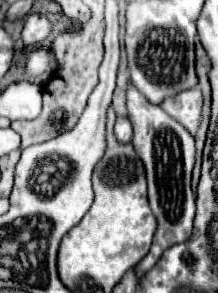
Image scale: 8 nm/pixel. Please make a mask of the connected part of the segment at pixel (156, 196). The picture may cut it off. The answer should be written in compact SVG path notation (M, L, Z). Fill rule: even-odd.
M131 83L127 87L127 111L133 125L133 147L145 165L147 187L149 187L149 207L157 219L157 231L151 251L135 267L137 277L143 277L171 245L183 243L191 237L193 217L195 217L195 197L191 191L191 171L195 165L195 141L193 135L175 119L171 119L159 105L149 103L139 89Z

